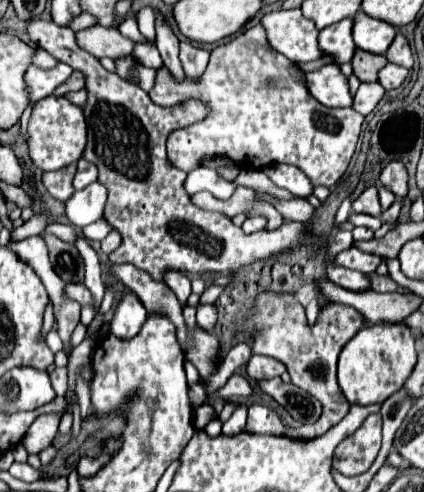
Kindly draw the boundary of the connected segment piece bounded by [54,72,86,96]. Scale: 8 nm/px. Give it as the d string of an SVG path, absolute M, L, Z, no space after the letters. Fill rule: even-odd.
M72 72L72 76L70 76L64 84L60 84L60 86L56 88L56 92L54 92L54 94L64 96L64 94L68 94L68 92L72 92L72 90L82 90L82 88L84 88L84 84L86 84L86 80L84 80L82 72Z

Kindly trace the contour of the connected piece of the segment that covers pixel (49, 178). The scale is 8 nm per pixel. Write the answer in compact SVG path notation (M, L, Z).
M70 164L70 166L56 170L56 172L44 172L42 184L56 200L66 202L74 194L74 186L72 186L74 174L76 174L76 164Z

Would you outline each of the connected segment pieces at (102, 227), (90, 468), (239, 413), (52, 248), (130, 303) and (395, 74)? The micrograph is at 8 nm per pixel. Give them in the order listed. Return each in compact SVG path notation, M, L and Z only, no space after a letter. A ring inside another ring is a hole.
M100 218L98 222L84 226L82 232L84 232L84 236L86 236L88 240L102 240L102 238L106 238L106 236L110 234L110 230L112 230L112 226L108 224L108 220Z
M82 458L82 460L80 460L80 464L78 464L78 474L80 474L80 476L92 476L92 474L96 474L96 472L98 472L98 468L100 468L98 460Z
M238 404L236 410L232 412L230 420L224 422L222 426L222 434L224 436L234 436L234 434L240 434L246 426L246 404Z
M44 234L42 238L48 246L54 272L64 282L84 282L84 262L82 262L82 258L78 258L80 254L74 248L74 244L64 242L54 234Z
M124 292L114 308L114 316L110 320L110 332L118 338L132 338L138 334L140 326L146 320L146 308L138 300L134 292Z
M386 64L380 74L378 74L378 82L386 88L386 90L394 90L398 88L408 76L408 70L398 66L398 64Z

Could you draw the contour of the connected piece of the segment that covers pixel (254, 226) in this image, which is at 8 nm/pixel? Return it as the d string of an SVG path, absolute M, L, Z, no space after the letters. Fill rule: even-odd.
M262 216L246 218L246 222L242 224L242 230L246 234L252 234L252 232L258 232L258 230L264 230L264 228L266 228L266 218L262 218Z

